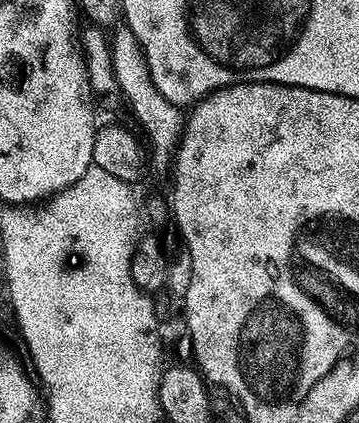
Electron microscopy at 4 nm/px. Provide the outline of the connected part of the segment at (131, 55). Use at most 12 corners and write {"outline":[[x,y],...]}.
{"outline":[[109,41],[120,95],[147,133],[150,165],[170,175],[184,111],[157,90],[141,44]]}

